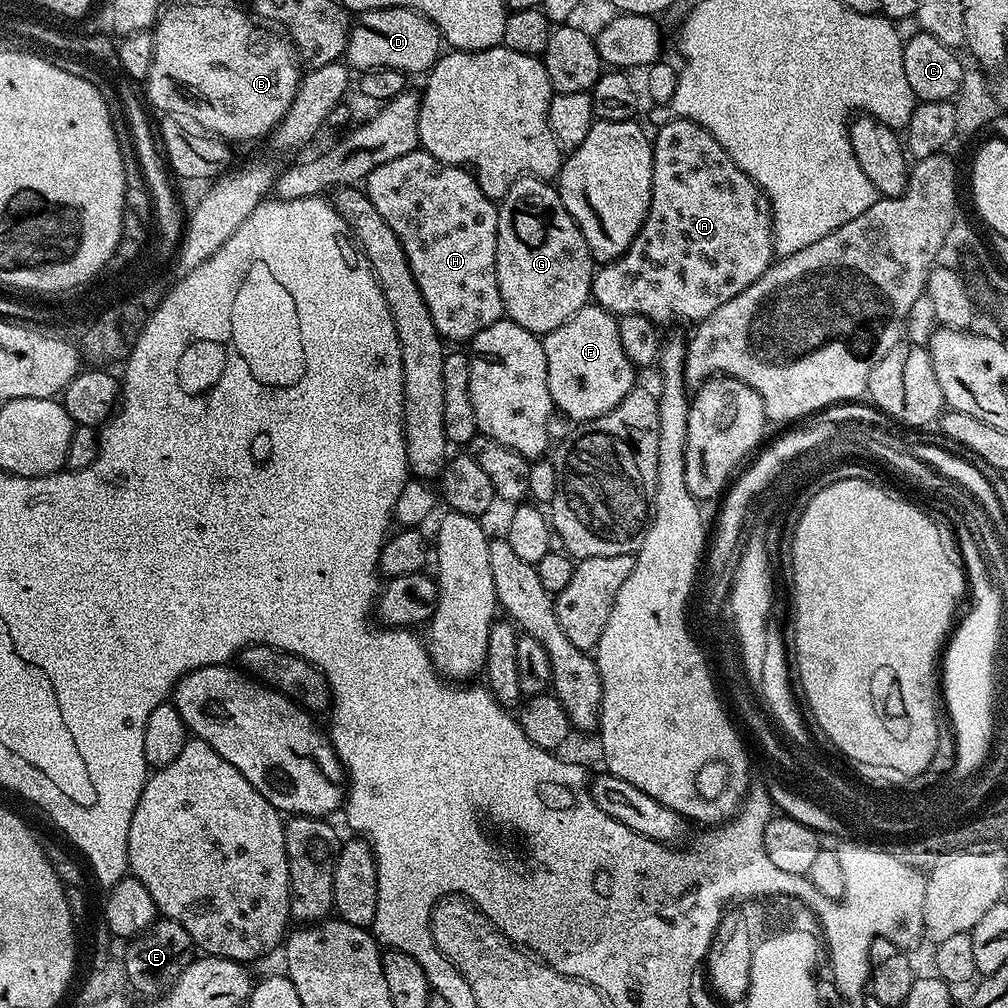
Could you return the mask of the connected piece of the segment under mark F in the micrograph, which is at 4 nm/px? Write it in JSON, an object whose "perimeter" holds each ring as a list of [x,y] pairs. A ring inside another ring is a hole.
{"perimeter":[[[589,302],[558,330],[543,333],[550,398],[555,411],[565,412],[572,422],[593,420],[614,410],[637,383],[637,369],[622,350],[619,326],[613,313]]]}

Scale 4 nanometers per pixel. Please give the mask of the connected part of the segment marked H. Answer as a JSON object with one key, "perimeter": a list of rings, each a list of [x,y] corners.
{"perimeter":[[[417,150],[373,170],[366,191],[378,214],[398,234],[441,338],[468,342],[502,319],[505,310],[496,277],[497,205],[482,194],[467,167],[447,164]]]}

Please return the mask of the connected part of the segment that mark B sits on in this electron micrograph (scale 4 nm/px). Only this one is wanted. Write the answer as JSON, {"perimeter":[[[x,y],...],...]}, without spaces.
{"perimeter":[[[232,4],[172,6],[160,12],[152,32],[154,62],[146,81],[147,103],[153,109],[161,108],[161,113],[190,118],[221,140],[235,142],[267,137],[282,122],[286,110],[290,110],[290,102],[294,102],[294,94],[300,87],[302,68],[292,41]]]}

